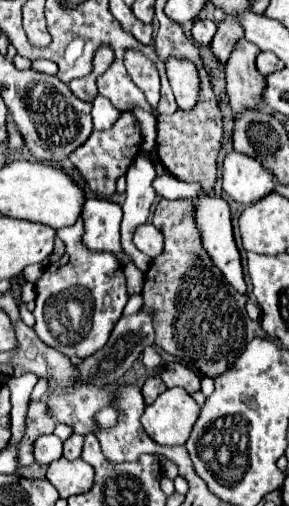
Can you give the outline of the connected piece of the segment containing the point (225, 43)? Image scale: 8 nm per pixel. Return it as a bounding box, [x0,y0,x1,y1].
[210,16,244,64]

